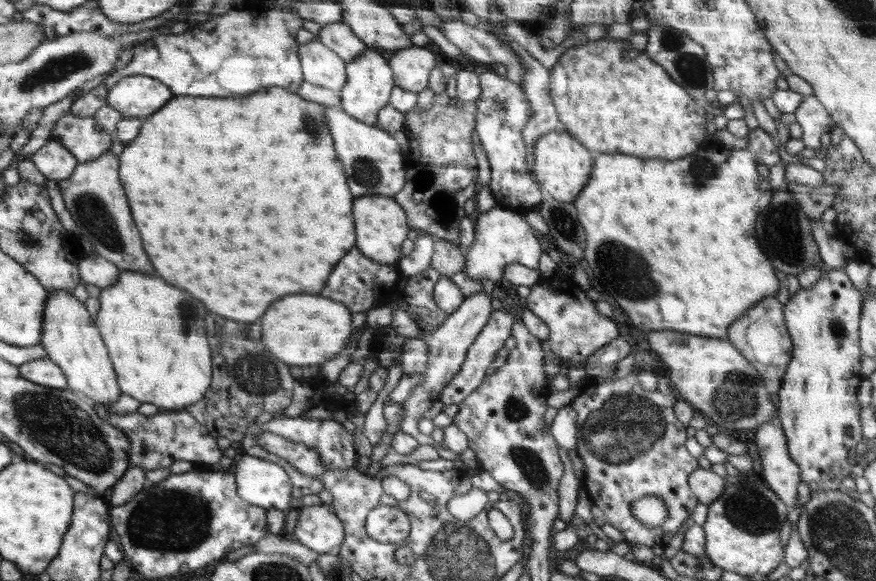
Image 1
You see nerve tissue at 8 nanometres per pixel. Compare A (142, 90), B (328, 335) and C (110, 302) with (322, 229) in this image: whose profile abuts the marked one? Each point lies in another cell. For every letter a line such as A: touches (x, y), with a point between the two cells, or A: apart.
A: touches (159, 108)
B: touches (286, 295)
C: touches (182, 289)

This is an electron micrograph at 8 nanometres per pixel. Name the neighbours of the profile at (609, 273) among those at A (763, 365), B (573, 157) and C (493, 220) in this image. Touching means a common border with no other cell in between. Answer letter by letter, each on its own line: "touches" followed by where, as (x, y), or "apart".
A: touches (746, 310)
B: touches (587, 179)
C: apart

